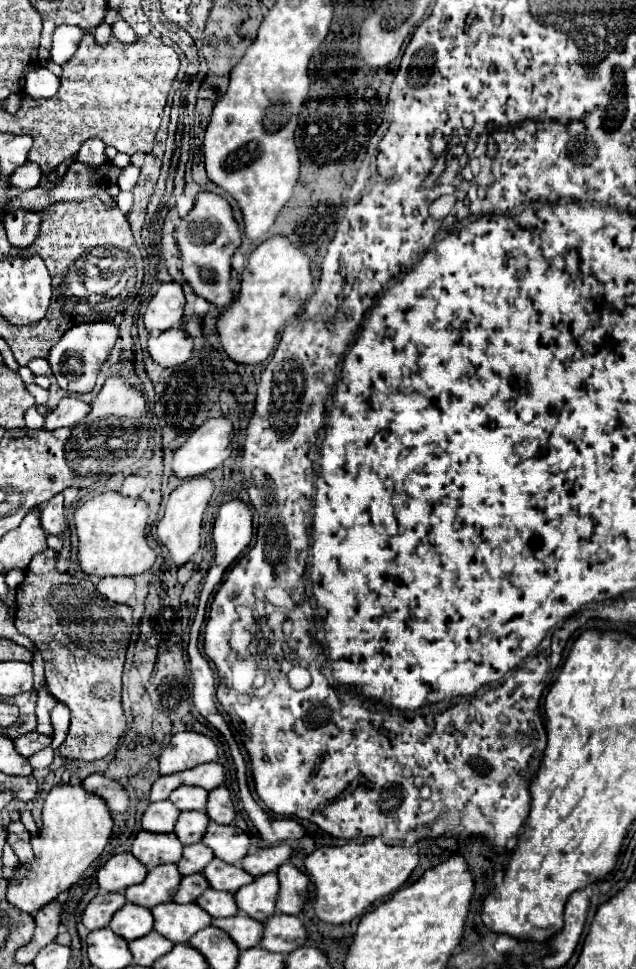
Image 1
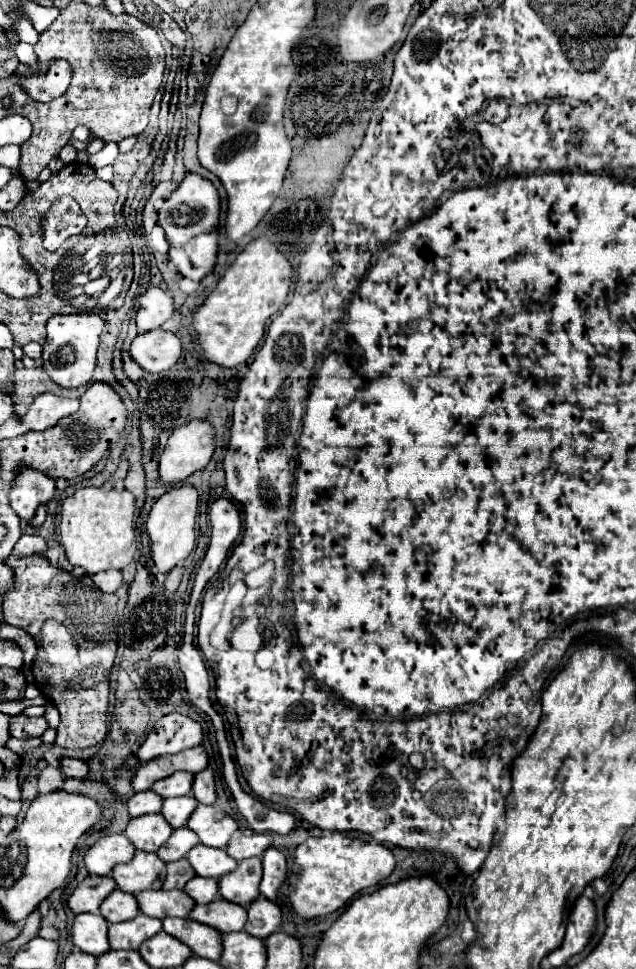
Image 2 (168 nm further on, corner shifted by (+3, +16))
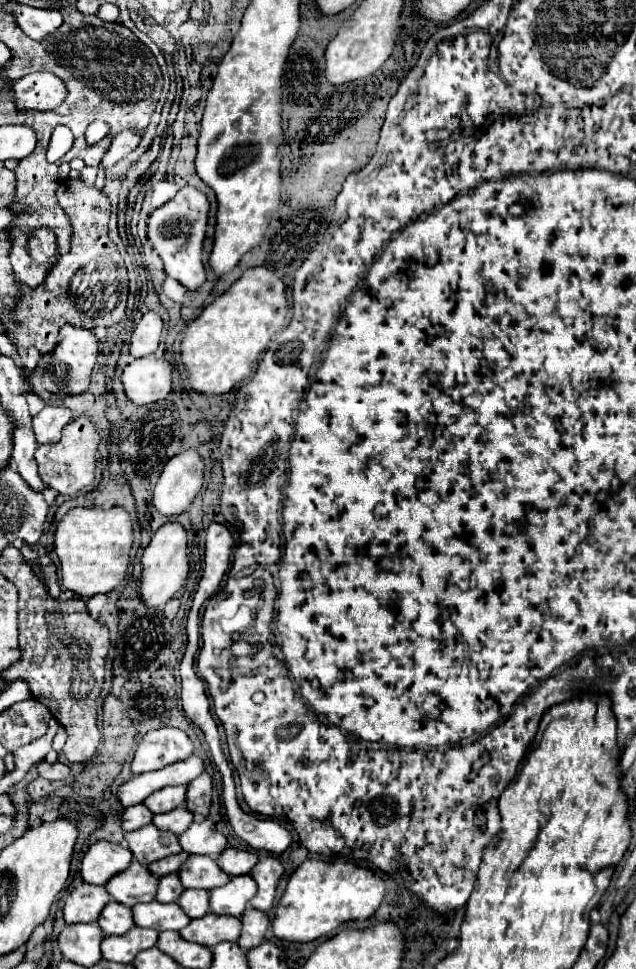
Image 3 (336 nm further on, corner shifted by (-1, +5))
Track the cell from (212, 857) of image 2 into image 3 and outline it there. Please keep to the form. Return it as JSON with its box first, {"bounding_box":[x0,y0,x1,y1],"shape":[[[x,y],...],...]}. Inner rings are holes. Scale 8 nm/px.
{"bounding_box":[179,855,231,891],"shape":[[[191,855],[187,863],[181,865],[179,877],[187,889],[193,887],[207,891],[215,887],[223,887],[231,879],[231,875],[227,875],[213,857],[201,857],[201,855]]]}

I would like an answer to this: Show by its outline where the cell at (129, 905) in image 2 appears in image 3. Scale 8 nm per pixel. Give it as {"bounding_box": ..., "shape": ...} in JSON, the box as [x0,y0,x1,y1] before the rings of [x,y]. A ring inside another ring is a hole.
{"bounding_box":[97,901,135,935],"shape":[[[111,901],[105,905],[97,923],[103,927],[103,933],[107,933],[107,935],[123,935],[135,927],[131,909],[117,901]]]}

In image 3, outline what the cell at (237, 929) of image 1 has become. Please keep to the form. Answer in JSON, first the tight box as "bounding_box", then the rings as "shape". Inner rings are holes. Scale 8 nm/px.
{"bounding_box":[179,913,241,947],"shape":[[[207,913],[205,917],[191,919],[189,927],[179,931],[183,939],[205,945],[205,947],[215,947],[217,943],[223,941],[237,941],[241,935],[241,919],[233,915],[215,915]]]}

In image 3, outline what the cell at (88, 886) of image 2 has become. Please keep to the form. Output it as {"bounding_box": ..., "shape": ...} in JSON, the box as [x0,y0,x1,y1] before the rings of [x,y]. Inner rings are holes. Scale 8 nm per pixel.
{"bounding_box":[63,885,111,925],"shape":[[[79,885],[71,891],[71,895],[65,901],[63,915],[69,925],[73,923],[95,923],[101,915],[103,907],[111,901],[105,887],[99,885]]]}

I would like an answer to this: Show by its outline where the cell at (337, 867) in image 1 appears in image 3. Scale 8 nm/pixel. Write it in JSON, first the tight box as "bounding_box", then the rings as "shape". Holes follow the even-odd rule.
{"bounding_box":[273,859,385,943],"shape":[[[307,859],[289,877],[287,889],[277,905],[273,933],[277,939],[307,943],[329,935],[343,921],[367,919],[375,913],[385,897],[385,881],[369,867],[345,865],[341,861]]]}

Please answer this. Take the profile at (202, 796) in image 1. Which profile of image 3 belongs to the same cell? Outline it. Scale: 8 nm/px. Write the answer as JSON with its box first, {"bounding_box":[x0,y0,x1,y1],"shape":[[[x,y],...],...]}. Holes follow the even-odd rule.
{"bounding_box":[145,785,185,813],"shape":[[[175,785],[175,787],[165,787],[157,793],[153,793],[149,799],[145,799],[145,805],[153,813],[167,813],[171,809],[183,807],[185,805],[185,785]]]}

